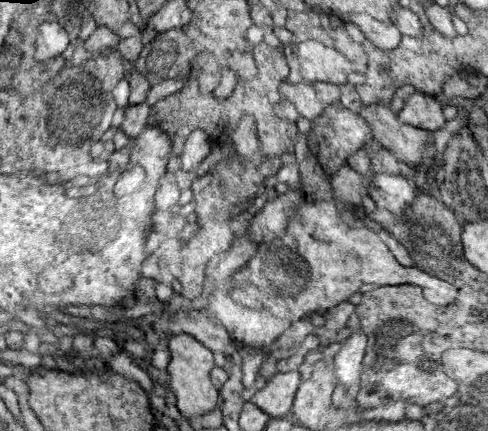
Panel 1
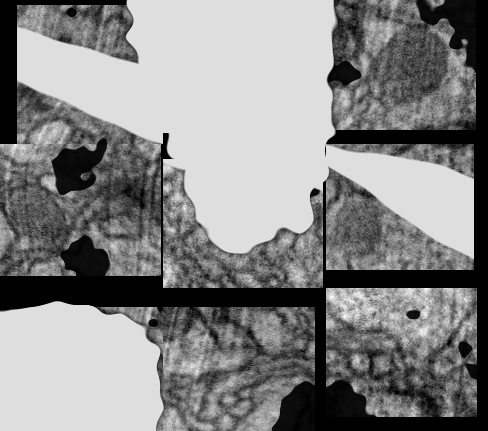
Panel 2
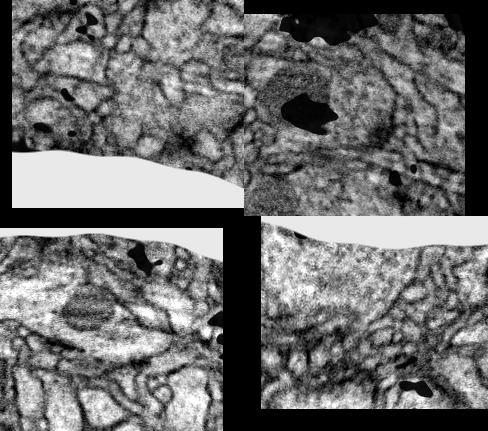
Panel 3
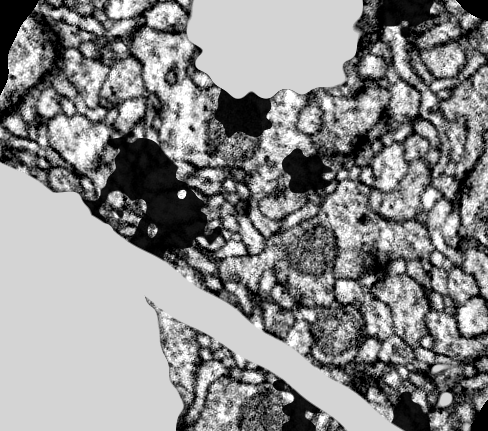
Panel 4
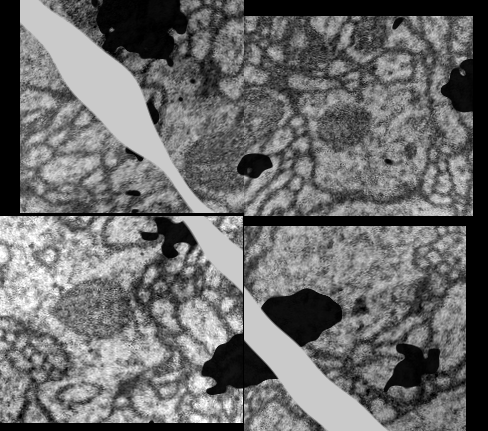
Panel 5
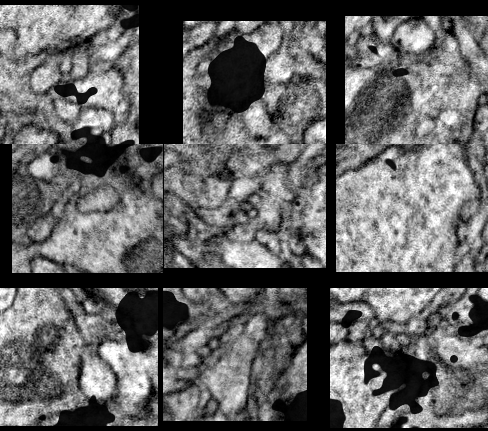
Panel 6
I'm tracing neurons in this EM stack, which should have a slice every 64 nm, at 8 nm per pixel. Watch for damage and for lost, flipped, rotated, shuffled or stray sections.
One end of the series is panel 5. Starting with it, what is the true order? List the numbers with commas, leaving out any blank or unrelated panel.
5, 4, 6, 2, 3, 1

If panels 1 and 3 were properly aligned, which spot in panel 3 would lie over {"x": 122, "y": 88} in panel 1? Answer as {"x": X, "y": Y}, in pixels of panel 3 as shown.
{"x": 247, "y": 92}

